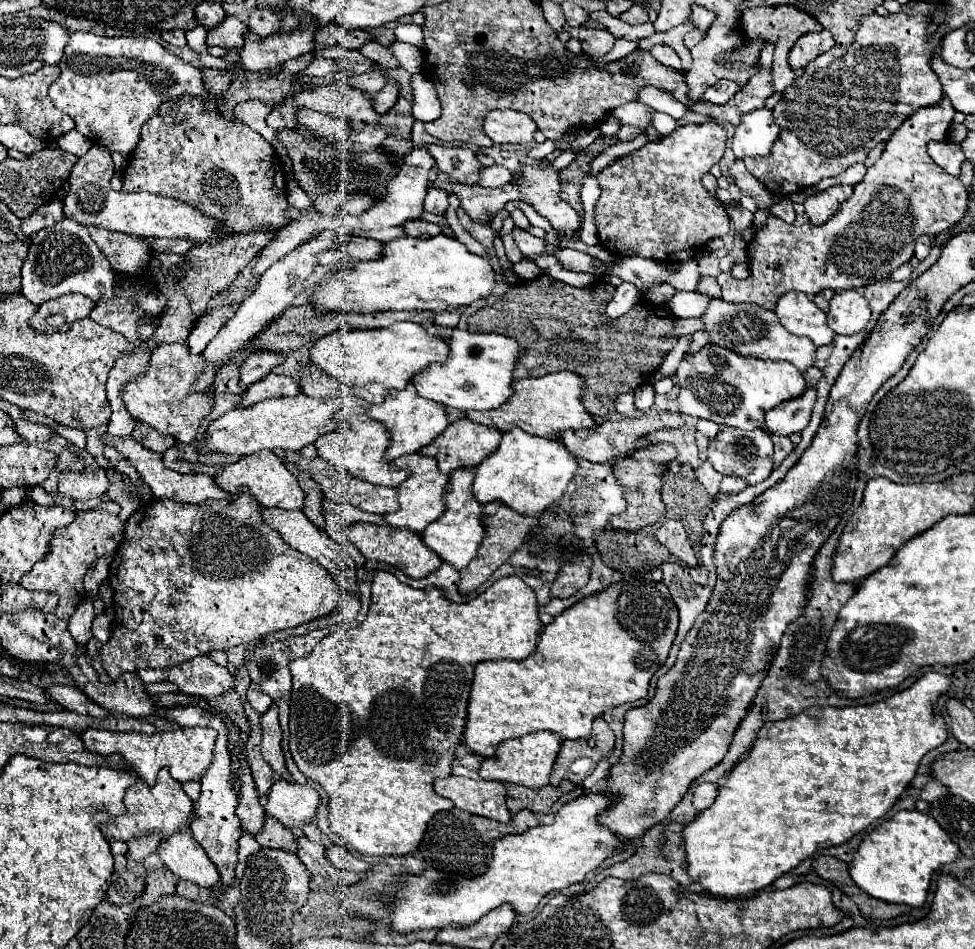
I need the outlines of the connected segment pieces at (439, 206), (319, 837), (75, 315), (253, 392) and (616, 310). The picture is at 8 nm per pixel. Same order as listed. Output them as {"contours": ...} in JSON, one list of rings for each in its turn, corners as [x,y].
{"contours":[[[[431,186],[427,190],[425,196],[425,212],[433,212],[433,214],[445,214],[447,210],[447,192],[439,192],[439,188]]],[[[311,822],[311,824],[303,824],[303,834],[309,838],[309,840],[313,840],[313,842],[319,842],[319,844],[323,844],[323,846],[329,846],[331,844],[331,840],[327,838],[327,834],[323,834],[317,826],[315,826],[315,822]]],[[[65,294],[65,296],[59,296],[59,298],[55,298],[55,300],[43,302],[41,308],[39,308],[37,314],[35,314],[35,320],[31,320],[31,326],[33,326],[35,330],[47,330],[49,326],[45,324],[45,318],[47,318],[47,316],[53,316],[53,314],[65,316],[67,326],[69,326],[69,324],[73,324],[75,320],[87,318],[93,306],[95,306],[95,302],[91,302],[91,300],[89,300],[87,296],[83,296],[83,294]]],[[[269,374],[263,380],[251,384],[243,394],[243,406],[253,406],[271,396],[297,396],[301,386],[293,380],[293,376],[283,374]]],[[[623,282],[623,284],[617,288],[617,292],[615,292],[611,304],[607,304],[607,308],[605,308],[607,318],[609,318],[609,320],[621,318],[621,316],[623,316],[633,304],[637,304],[639,300],[641,300],[641,294],[639,294],[639,290],[635,288],[635,284]]]]}

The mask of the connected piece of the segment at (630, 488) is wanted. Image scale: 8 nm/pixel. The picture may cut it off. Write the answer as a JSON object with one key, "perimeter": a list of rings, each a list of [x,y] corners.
{"perimeter":[[[657,442],[649,444],[641,450],[635,450],[633,454],[625,456],[615,464],[615,476],[619,484],[623,486],[623,494],[627,498],[627,510],[623,514],[611,516],[611,526],[613,528],[643,528],[649,524],[659,522],[665,516],[665,504],[659,500],[661,486],[663,486],[663,476],[669,470],[669,464],[659,458],[659,452],[677,452],[673,444],[669,442]]]}

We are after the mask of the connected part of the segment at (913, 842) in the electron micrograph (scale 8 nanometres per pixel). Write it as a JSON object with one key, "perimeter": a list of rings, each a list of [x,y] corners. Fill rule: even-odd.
{"perimeter":[[[899,810],[891,820],[885,820],[863,838],[853,856],[849,872],[853,882],[869,896],[919,908],[927,898],[933,872],[959,858],[959,846],[933,816],[919,810]]]}

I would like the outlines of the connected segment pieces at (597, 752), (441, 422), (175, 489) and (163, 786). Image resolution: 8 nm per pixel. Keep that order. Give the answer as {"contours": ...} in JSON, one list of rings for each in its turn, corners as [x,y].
{"contours":[[[[603,718],[593,720],[593,732],[587,740],[563,740],[559,756],[555,758],[549,784],[557,786],[561,780],[571,780],[579,784],[589,776],[597,762],[611,754],[615,746],[615,736]]],[[[411,382],[407,384],[407,388],[391,392],[391,396],[387,396],[387,400],[381,406],[369,406],[367,414],[375,420],[381,420],[391,432],[391,448],[385,454],[387,460],[395,460],[403,454],[419,452],[423,446],[427,446],[435,436],[439,436],[449,426],[447,408],[435,404],[433,400],[423,400],[421,396],[417,396],[415,384]]],[[[107,434],[101,436],[101,440],[105,444],[113,444],[125,458],[129,458],[133,462],[133,466],[137,468],[137,472],[141,474],[141,478],[151,486],[155,498],[173,498],[173,500],[179,500],[179,502],[187,502],[187,504],[201,504],[209,498],[213,500],[231,500],[231,494],[229,492],[223,492],[213,478],[205,476],[205,474],[179,474],[175,470],[169,470],[163,460],[161,460],[161,454],[155,454],[151,450],[145,450],[141,444],[137,444],[133,438],[111,438]]],[[[161,768],[159,770],[157,786],[149,788],[143,780],[139,780],[133,788],[127,790],[127,794],[129,794],[129,796],[125,796],[127,814],[115,818],[113,824],[101,826],[101,832],[103,832],[105,838],[129,842],[131,838],[159,832],[161,834],[161,840],[167,840],[171,834],[181,832],[185,826],[191,824],[191,820],[195,820],[195,812],[193,812],[191,798],[183,792],[181,784],[175,778],[169,776],[169,770],[167,768]]]]}

